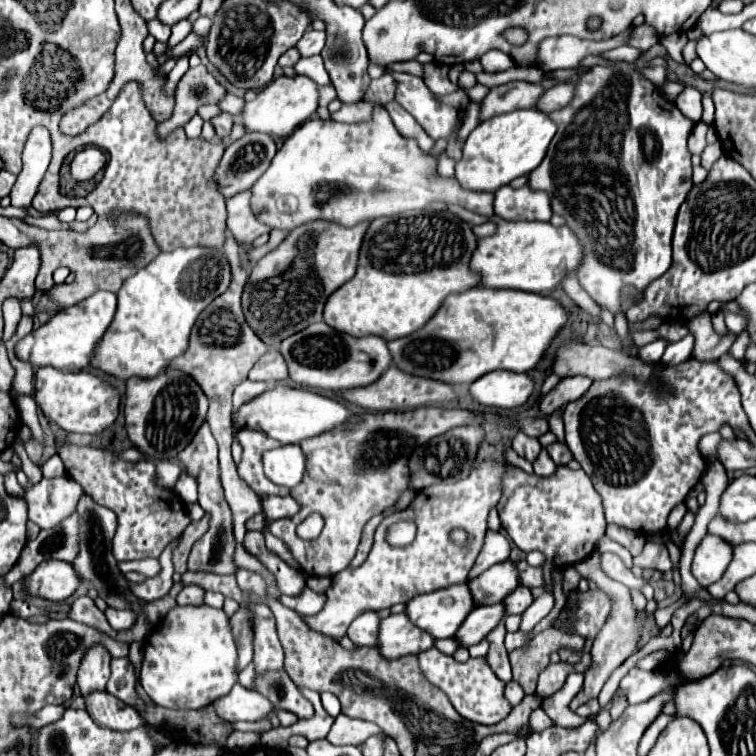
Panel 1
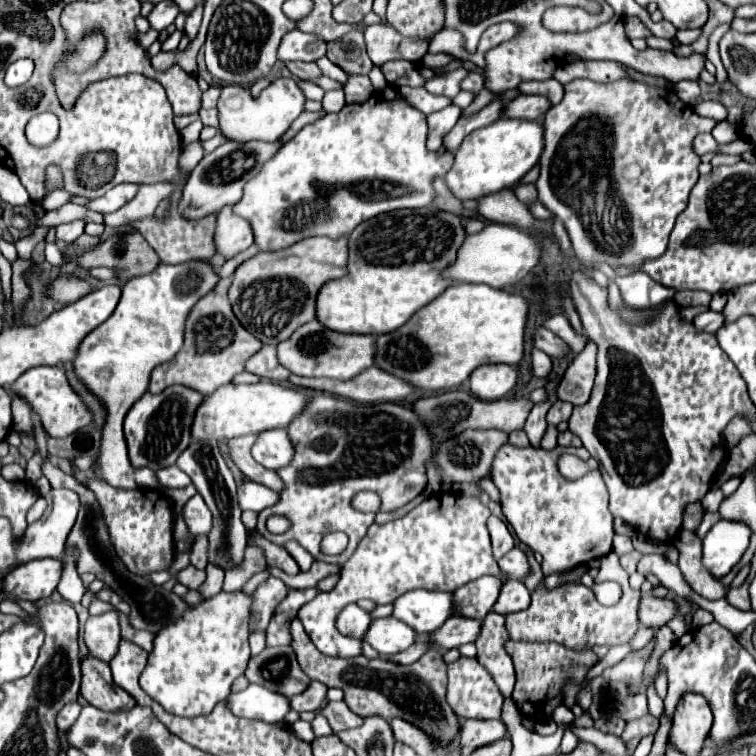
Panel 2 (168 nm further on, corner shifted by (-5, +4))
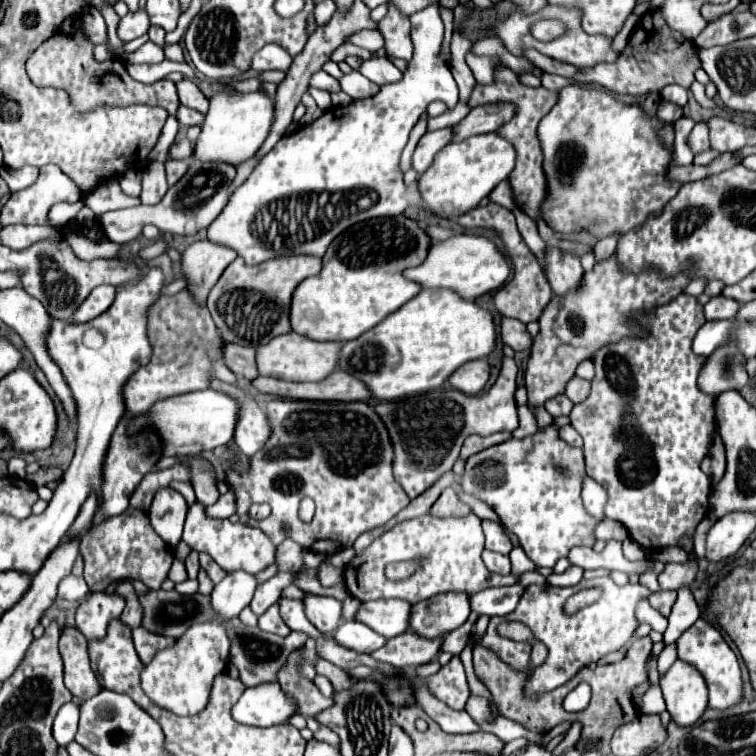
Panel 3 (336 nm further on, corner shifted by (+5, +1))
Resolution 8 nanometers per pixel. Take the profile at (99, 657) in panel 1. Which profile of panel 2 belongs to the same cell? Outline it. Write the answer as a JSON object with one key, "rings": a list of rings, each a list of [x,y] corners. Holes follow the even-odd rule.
{"rings":[[[117,610],[89,616],[85,622],[85,644],[87,650],[99,660],[109,662],[119,646],[119,614]]]}

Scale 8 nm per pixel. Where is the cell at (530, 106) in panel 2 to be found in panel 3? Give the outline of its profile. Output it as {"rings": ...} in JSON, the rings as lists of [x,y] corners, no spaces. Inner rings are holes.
{"rings":[[[493,103],[493,105],[473,107],[471,113],[459,125],[453,127],[455,131],[453,141],[461,141],[471,135],[497,131],[499,127],[509,123],[515,113],[517,113],[517,107],[513,103]]]}

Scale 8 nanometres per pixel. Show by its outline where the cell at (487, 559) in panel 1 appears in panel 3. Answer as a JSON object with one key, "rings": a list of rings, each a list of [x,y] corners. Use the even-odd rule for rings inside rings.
{"rings":[[[483,521],[483,533],[485,533],[485,549],[497,551],[503,555],[509,555],[511,541],[503,533],[503,529],[493,521]]]}

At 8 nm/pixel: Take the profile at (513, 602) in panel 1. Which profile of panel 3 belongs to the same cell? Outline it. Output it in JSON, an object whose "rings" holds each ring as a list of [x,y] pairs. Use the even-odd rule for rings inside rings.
{"rings":[[[491,587],[471,595],[471,607],[479,615],[509,615],[515,611],[519,599],[523,595],[523,587]]]}

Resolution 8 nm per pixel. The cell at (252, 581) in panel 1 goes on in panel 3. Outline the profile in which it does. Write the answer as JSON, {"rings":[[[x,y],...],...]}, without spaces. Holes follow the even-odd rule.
{"rings":[[[279,571],[275,577],[271,577],[269,581],[261,583],[261,585],[257,587],[257,591],[255,591],[255,597],[253,597],[251,605],[249,605],[249,607],[253,609],[253,613],[259,617],[259,615],[263,615],[273,603],[277,603],[279,597],[281,597],[281,591],[283,591],[287,585],[291,585],[293,577],[295,577],[295,575],[285,575],[283,571]]]}

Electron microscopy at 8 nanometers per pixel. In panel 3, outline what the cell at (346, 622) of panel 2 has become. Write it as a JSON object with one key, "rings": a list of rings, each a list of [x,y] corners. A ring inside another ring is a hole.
{"rings":[[[307,595],[303,599],[307,619],[321,631],[321,633],[335,633],[343,621],[343,603],[335,597],[319,597]]]}

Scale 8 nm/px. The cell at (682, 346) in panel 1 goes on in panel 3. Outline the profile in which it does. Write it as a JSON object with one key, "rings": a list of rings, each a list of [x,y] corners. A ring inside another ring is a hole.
{"rings":[[[723,295],[711,299],[705,307],[703,307],[703,313],[705,313],[705,319],[707,321],[715,321],[715,319],[731,319],[737,309],[741,305],[739,303],[733,303],[733,299],[725,299]]]}

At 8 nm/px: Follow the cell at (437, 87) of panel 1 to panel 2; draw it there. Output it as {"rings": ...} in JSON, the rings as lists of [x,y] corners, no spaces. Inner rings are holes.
{"rings":[[[469,71],[461,86],[463,86],[464,91],[479,94],[484,88],[484,78],[481,76],[481,72]]]}

